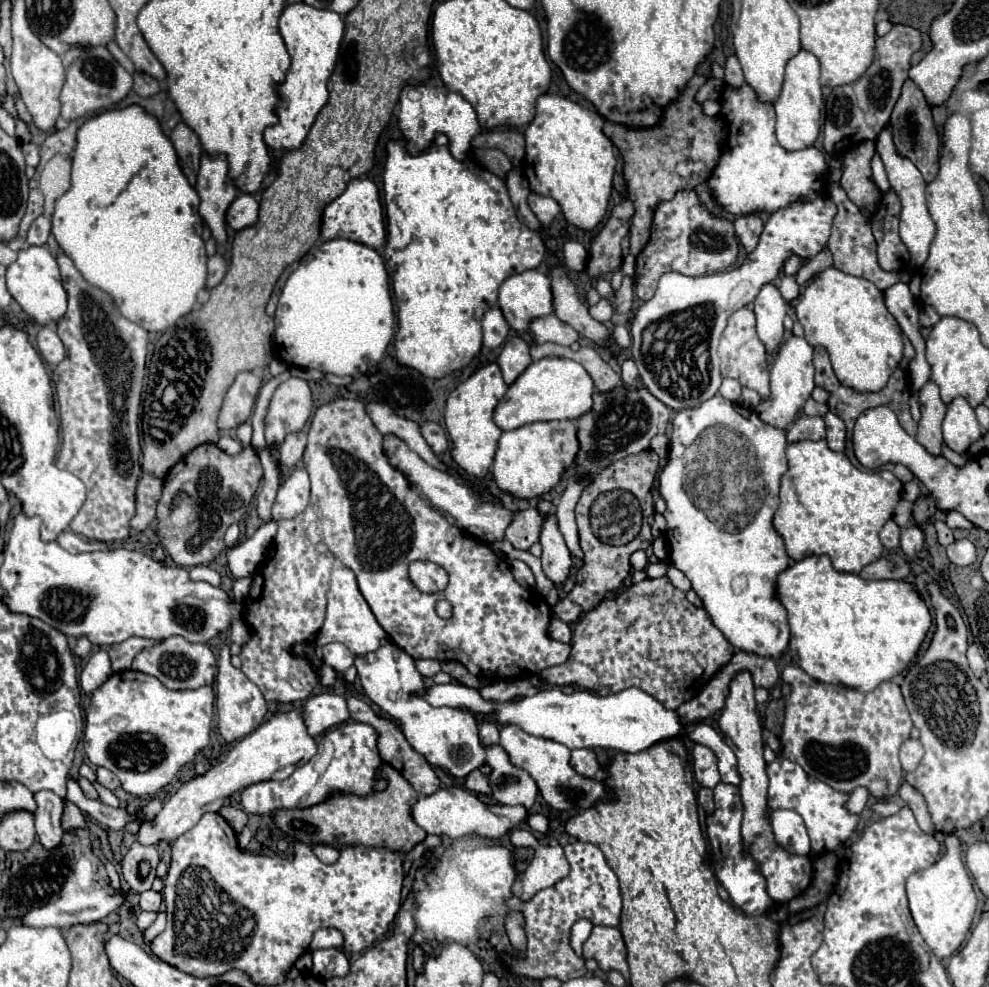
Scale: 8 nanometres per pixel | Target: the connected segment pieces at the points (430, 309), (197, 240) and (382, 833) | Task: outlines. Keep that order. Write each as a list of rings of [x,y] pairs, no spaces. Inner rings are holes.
[[[438,135],[432,141],[432,147],[426,149],[420,155],[412,155],[406,149],[406,141],[388,141],[386,145],[386,165],[384,165],[384,207],[386,207],[386,227],[387,240],[384,247],[384,259],[387,265],[390,265],[392,274],[392,287],[397,310],[398,325],[396,331],[396,341],[394,341],[394,349],[396,349],[396,359],[400,365],[412,367],[416,371],[420,371],[422,375],[430,377],[430,379],[438,379],[444,375],[450,375],[456,369],[466,367],[476,355],[478,351],[484,347],[484,331],[482,331],[482,315],[496,305],[496,297],[498,297],[498,287],[500,283],[516,273],[528,271],[528,269],[536,269],[544,257],[546,257],[546,247],[544,247],[544,239],[538,231],[528,229],[524,223],[518,221],[516,217],[516,209],[508,197],[506,191],[506,183],[496,177],[494,173],[482,169],[482,167],[470,167],[458,159],[452,157],[450,149],[448,149],[450,141],[446,135]]]
[[[130,105],[126,109],[112,109],[106,113],[100,113],[92,119],[88,119],[80,129],[78,129],[78,143],[74,149],[72,157],[72,187],[56,201],[54,209],[54,237],[60,245],[60,249],[74,261],[76,269],[92,283],[94,287],[100,287],[102,291],[108,291],[112,295],[116,307],[120,307],[120,313],[126,319],[132,319],[132,323],[140,325],[146,331],[152,333],[162,333],[170,329],[180,317],[188,315],[196,303],[196,295],[200,289],[206,285],[206,255],[205,242],[202,240],[202,217],[198,213],[198,195],[184,177],[184,173],[178,167],[178,157],[176,151],[170,143],[170,139],[162,133],[160,123],[156,117],[148,115],[142,107]]]
[[[382,763],[378,769],[378,777],[386,779],[388,785],[384,791],[372,791],[366,797],[354,793],[332,793],[326,801],[306,807],[306,809],[280,809],[272,813],[276,827],[306,843],[318,845],[326,843],[338,845],[368,845],[368,847],[386,847],[392,851],[410,851],[416,843],[424,841],[426,833],[412,821],[410,801],[418,799],[418,793],[412,785],[388,763]]]

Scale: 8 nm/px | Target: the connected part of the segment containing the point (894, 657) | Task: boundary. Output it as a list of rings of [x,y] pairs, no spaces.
[[[828,555],[806,557],[788,567],[778,577],[778,599],[788,609],[790,625],[790,655],[798,667],[822,683],[846,685],[858,691],[874,691],[882,681],[888,681],[916,659],[916,653],[932,625],[932,615],[920,593],[906,581],[864,581],[854,573],[836,571]]]

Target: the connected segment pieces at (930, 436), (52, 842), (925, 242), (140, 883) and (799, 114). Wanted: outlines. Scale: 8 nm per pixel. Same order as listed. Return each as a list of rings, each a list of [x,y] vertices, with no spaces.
[[[926,383],[920,389],[920,411],[922,419],[918,423],[916,441],[924,445],[932,455],[940,455],[942,447],[942,421],[946,415],[946,405],[940,399],[936,383]]]
[[[52,791],[34,793],[34,801],[38,805],[34,811],[37,837],[46,849],[54,849],[60,843],[64,833],[60,825],[64,801]]]
[[[884,129],[878,139],[876,139],[876,151],[880,153],[882,161],[884,161],[884,167],[886,167],[886,173],[888,173],[888,181],[892,185],[892,189],[900,195],[902,199],[902,213],[900,213],[900,239],[904,241],[904,245],[908,247],[910,251],[910,263],[920,267],[924,263],[924,259],[928,257],[928,251],[930,251],[930,243],[936,235],[936,225],[928,213],[926,195],[924,195],[924,189],[926,189],[926,183],[920,175],[920,171],[912,165],[912,161],[896,155],[896,149],[894,149],[894,143],[892,143],[892,133],[890,129]]]
[[[134,843],[128,849],[122,859],[122,875],[132,891],[142,893],[152,887],[152,881],[156,879],[158,861],[160,855],[156,847],[144,847],[140,843]]]
[[[800,49],[788,63],[784,73],[784,83],[778,99],[774,101],[776,109],[776,139],[788,151],[798,151],[814,145],[820,133],[820,107],[822,107],[822,85],[820,85],[820,63],[816,55]]]

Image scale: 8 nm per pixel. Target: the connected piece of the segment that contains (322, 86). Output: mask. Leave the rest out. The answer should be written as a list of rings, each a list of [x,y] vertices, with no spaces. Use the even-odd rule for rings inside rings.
[[[292,3],[284,7],[278,21],[278,29],[292,57],[292,65],[286,73],[286,79],[278,85],[278,103],[276,103],[278,125],[266,127],[264,143],[270,149],[288,151],[298,149],[302,145],[318,111],[328,101],[326,83],[334,71],[340,53],[340,43],[344,37],[344,21],[334,11],[314,9],[308,3]]]

